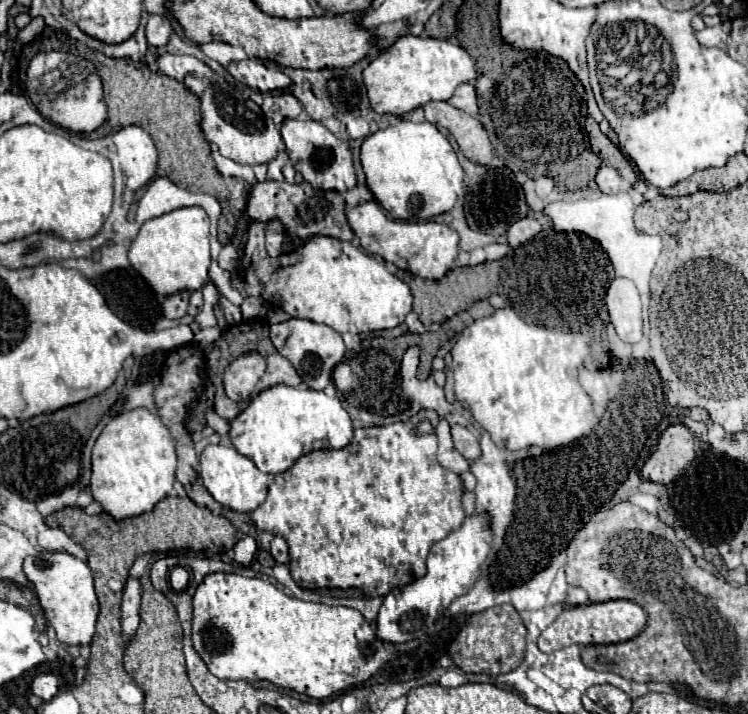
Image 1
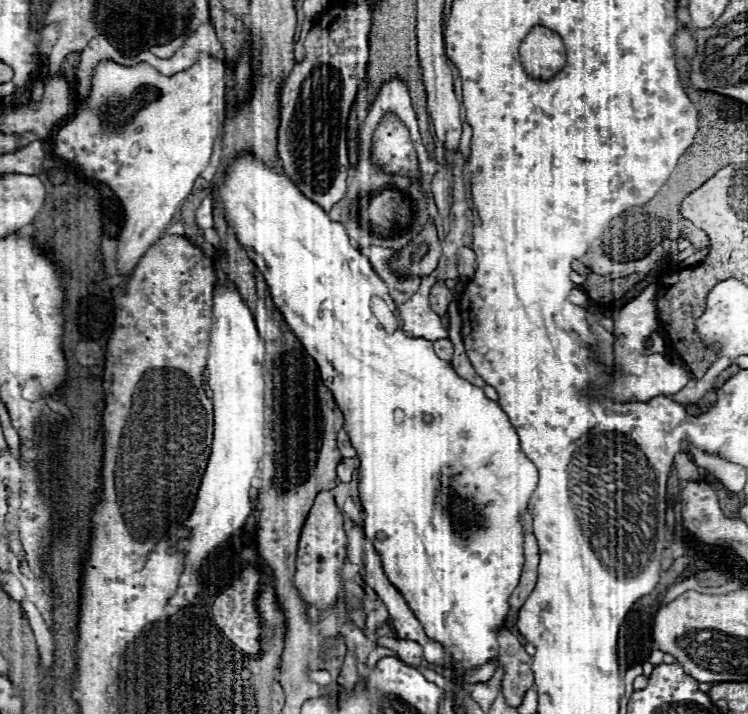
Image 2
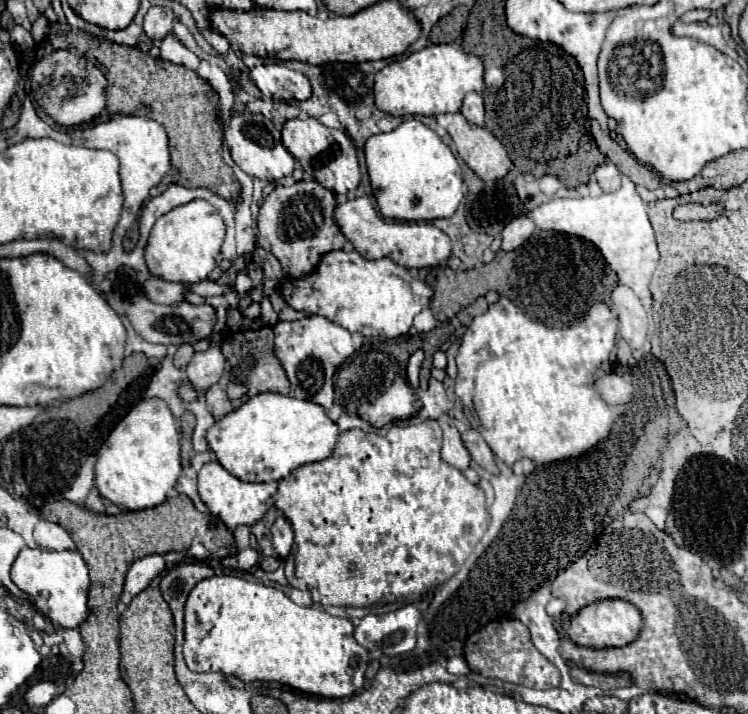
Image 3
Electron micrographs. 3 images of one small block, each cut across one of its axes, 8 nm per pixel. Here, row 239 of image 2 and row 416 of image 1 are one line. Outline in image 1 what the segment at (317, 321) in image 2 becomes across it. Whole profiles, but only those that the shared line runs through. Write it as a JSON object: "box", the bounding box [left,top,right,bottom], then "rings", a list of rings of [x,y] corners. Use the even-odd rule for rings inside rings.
{"box":[230,386,352,474],"rings":[[[272,386],[268,390],[262,390],[246,410],[242,410],[232,422],[230,422],[230,442],[238,450],[238,454],[250,458],[258,470],[264,474],[282,474],[294,466],[294,462],[312,450],[340,450],[352,440],[352,420],[348,412],[344,410],[342,402],[338,398],[330,398],[324,392],[310,390],[310,388],[290,388],[290,386]]]}

